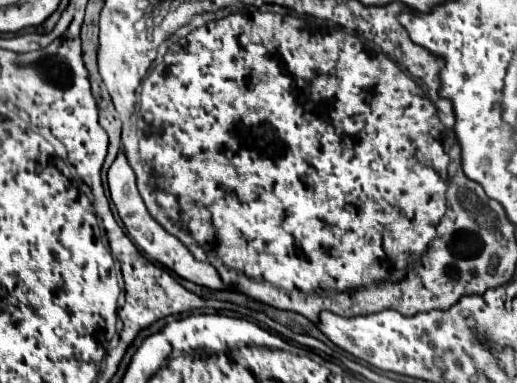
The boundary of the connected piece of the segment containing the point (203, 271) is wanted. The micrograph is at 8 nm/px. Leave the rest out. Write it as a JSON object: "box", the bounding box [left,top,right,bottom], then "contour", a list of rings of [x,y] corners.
{"box":[107,149,233,291],"contour":[[[119,149],[117,153],[117,159],[113,161],[113,165],[109,167],[109,173],[107,173],[107,183],[109,183],[109,193],[111,193],[111,201],[115,203],[117,207],[117,213],[123,221],[123,225],[127,227],[127,233],[129,237],[133,239],[133,243],[143,249],[143,253],[155,261],[159,261],[161,265],[165,265],[169,271],[173,271],[175,275],[187,279],[187,281],[193,281],[201,287],[209,287],[209,289],[215,289],[215,291],[223,291],[223,289],[233,289],[229,285],[225,285],[217,273],[217,269],[209,263],[201,263],[197,261],[191,251],[181,243],[177,241],[171,233],[167,233],[147,211],[139,191],[137,191],[137,185],[135,185],[135,173],[131,169],[131,165],[127,163],[127,157],[123,153],[123,149]]]}

